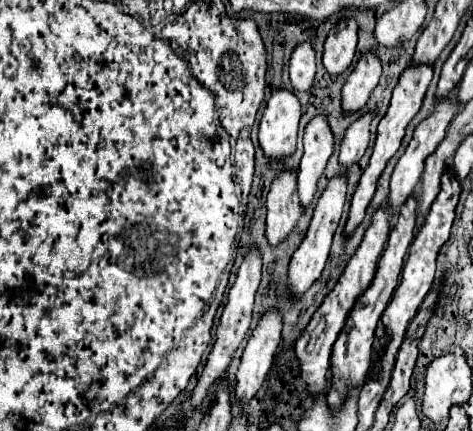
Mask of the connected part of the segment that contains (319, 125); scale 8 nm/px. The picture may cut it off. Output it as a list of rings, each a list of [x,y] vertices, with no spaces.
[[[325,115],[315,117],[307,125],[303,145],[305,145],[305,153],[297,173],[297,189],[299,189],[301,207],[307,209],[317,193],[317,181],[321,179],[327,161],[333,153],[333,135]]]

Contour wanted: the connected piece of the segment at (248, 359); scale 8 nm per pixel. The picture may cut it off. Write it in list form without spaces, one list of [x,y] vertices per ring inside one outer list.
[[[267,311],[241,355],[235,385],[235,399],[241,405],[247,405],[261,389],[271,369],[273,355],[279,343],[281,343],[281,315],[277,315],[275,311]]]

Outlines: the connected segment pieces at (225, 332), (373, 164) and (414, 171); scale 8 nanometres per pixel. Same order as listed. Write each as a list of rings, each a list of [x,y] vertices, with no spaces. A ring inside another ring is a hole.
[[[249,251],[239,273],[237,273],[237,279],[235,279],[235,285],[229,289],[229,297],[227,297],[227,305],[223,309],[223,315],[221,315],[221,321],[219,321],[219,327],[217,327],[217,339],[213,343],[213,349],[207,357],[207,363],[203,367],[203,373],[199,375],[199,381],[197,381],[197,387],[193,389],[193,395],[191,395],[191,403],[193,407],[201,407],[205,397],[207,397],[207,391],[209,387],[221,379],[225,375],[225,371],[229,369],[233,357],[235,357],[235,351],[237,347],[241,345],[241,341],[245,339],[247,331],[249,331],[249,325],[251,325],[251,311],[253,311],[253,299],[255,299],[255,291],[259,287],[259,281],[261,281],[261,255],[259,251]]]
[[[423,65],[423,67],[407,67],[397,83],[397,87],[393,89],[393,97],[391,97],[391,105],[385,113],[385,117],[379,121],[379,127],[377,127],[377,141],[375,141],[375,149],[373,149],[373,155],[371,155],[371,161],[365,169],[365,173],[361,175],[361,181],[357,185],[357,191],[353,195],[353,201],[351,201],[351,211],[349,211],[349,219],[347,219],[347,225],[345,225],[345,235],[351,237],[355,233],[355,229],[361,225],[361,221],[365,219],[365,211],[375,195],[375,189],[377,189],[377,181],[385,169],[385,165],[389,163],[389,159],[399,151],[401,147],[401,141],[403,141],[403,135],[405,135],[405,127],[407,123],[417,115],[419,107],[421,107],[421,101],[423,101],[423,95],[431,83],[431,75],[433,75],[433,69]]]
[[[447,97],[445,101],[439,101],[435,103],[435,109],[433,113],[421,121],[413,133],[413,139],[405,151],[405,155],[399,159],[393,175],[391,175],[391,191],[389,191],[389,209],[391,209],[391,215],[397,215],[399,213],[399,207],[413,195],[421,175],[423,175],[423,167],[425,167],[425,159],[435,153],[435,149],[439,147],[439,143],[445,139],[445,133],[447,133],[447,125],[451,123],[451,119],[455,117],[457,113],[457,103],[453,97]]]

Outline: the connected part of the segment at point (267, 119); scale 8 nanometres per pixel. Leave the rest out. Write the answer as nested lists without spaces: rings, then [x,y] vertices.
[[[275,91],[259,123],[259,145],[269,161],[281,161],[295,153],[299,119],[299,99],[291,91]]]

